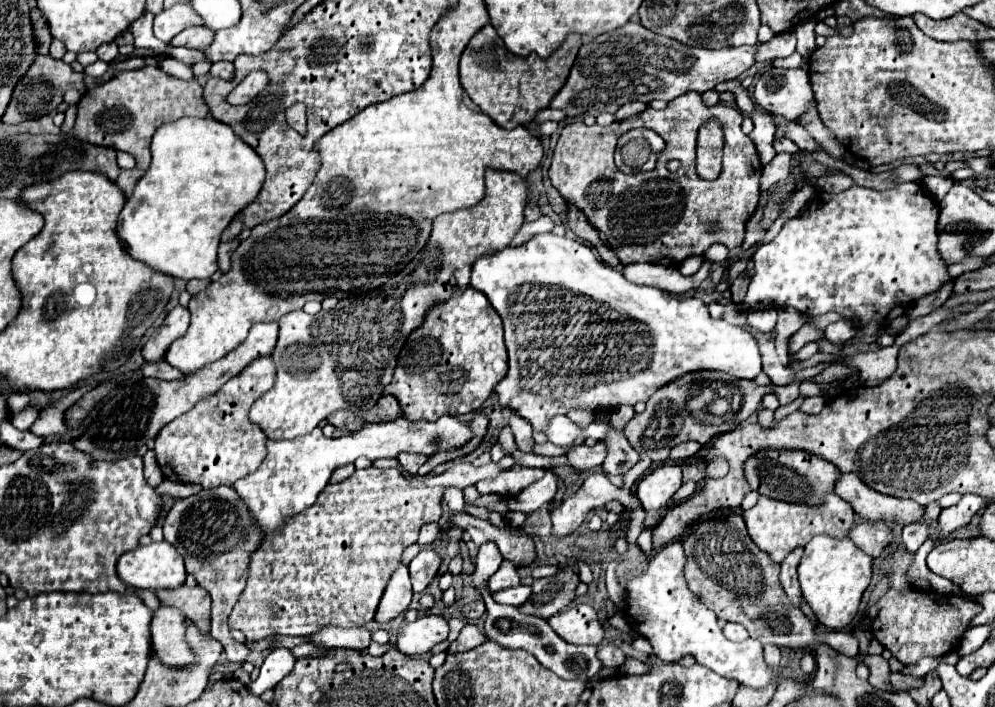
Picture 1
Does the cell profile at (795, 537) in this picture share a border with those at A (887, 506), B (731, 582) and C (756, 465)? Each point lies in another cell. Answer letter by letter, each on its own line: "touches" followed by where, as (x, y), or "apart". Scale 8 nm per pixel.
A: touches (847, 502)
B: touches (755, 543)
C: touches (796, 503)

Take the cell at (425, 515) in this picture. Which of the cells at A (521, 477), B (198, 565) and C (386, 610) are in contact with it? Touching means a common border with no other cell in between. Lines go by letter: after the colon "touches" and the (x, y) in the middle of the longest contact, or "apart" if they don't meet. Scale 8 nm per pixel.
A: touches (489, 478)
B: touches (246, 580)
C: touches (386, 588)

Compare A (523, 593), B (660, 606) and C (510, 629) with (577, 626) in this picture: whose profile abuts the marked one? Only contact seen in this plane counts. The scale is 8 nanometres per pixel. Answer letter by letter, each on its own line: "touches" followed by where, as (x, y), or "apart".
A: apart
B: apart
C: touches (563, 639)

